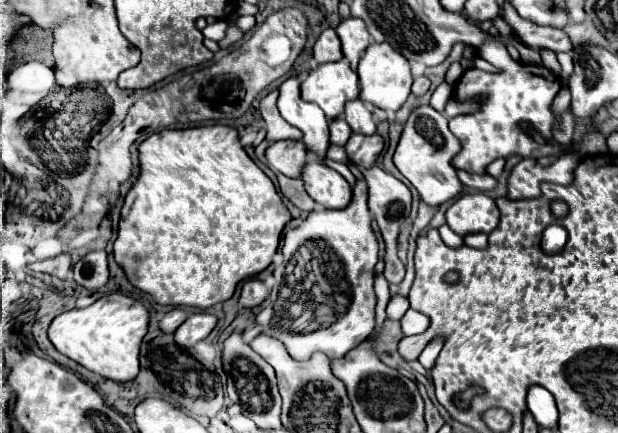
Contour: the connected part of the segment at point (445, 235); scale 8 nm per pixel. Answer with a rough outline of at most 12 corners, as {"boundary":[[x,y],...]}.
{"boundary":[[448,225],[440,227],[440,237],[448,247],[456,249],[464,245]]}

